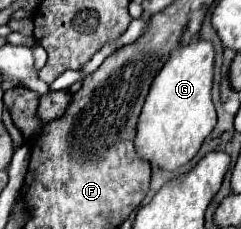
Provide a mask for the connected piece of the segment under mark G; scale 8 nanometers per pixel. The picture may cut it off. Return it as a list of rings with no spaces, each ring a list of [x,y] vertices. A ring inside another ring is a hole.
[[[196,39],[186,47],[178,47],[162,71],[156,75],[150,95],[146,97],[138,131],[136,151],[138,157],[164,171],[176,171],[192,161],[202,141],[216,125],[216,111],[210,97],[214,79],[214,47],[208,41]]]

